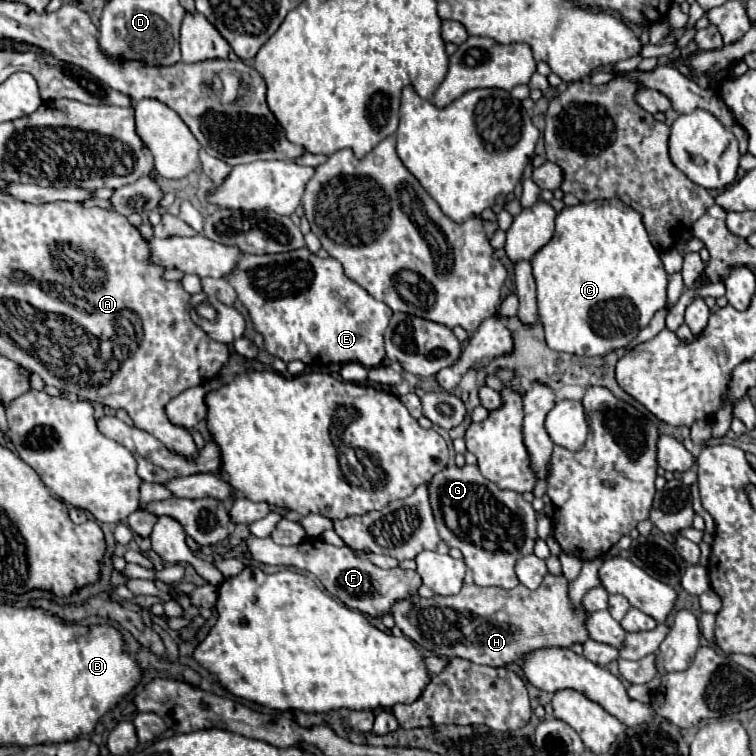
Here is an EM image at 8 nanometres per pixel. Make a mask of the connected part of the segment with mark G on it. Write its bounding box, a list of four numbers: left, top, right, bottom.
[430,466,536,589]

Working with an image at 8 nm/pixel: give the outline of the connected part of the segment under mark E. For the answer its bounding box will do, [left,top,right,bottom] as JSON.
[228,248,392,368]

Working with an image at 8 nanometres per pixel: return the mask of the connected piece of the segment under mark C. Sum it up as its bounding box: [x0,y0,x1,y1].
[530,200,668,356]

